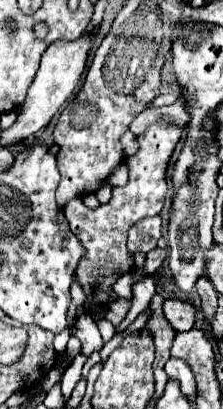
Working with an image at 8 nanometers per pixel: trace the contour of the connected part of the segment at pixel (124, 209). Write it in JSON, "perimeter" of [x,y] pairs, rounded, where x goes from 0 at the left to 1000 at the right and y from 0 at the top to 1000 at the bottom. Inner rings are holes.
{"perimeter":[[[695,303],[641,333],[623,333],[623,367],[596,381],[570,381],[578,411],[578,445],[543,460],[516,455],[498,489],[453,499],[435,513],[399,513],[372,489],[336,484],[291,504],[291,533],[318,553],[318,567],[363,587],[381,606],[381,626],[345,645],[345,680],[390,719],[390,743],[471,743],[480,724],[498,719],[498,694],[596,655],[596,626],[570,611],[570,562],[659,533],[704,528],[740,499],[749,479],[749,445],[740,416],[758,386],[785,367],[794,342],[821,333],[821,313],[785,313],[776,303]]]}

